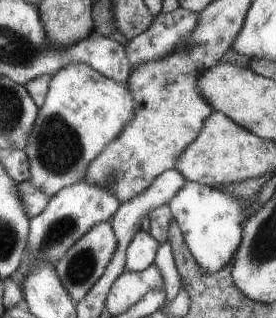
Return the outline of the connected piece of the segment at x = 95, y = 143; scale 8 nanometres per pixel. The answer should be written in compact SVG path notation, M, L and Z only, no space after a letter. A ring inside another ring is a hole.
M68 63L58 69L50 76L42 107L37 108L34 125L26 139L24 151L30 165L29 182L44 195L48 195L48 198L63 187L79 182L84 177L90 161L124 129L124 125L132 117L134 99L125 83L104 77L84 63Z

